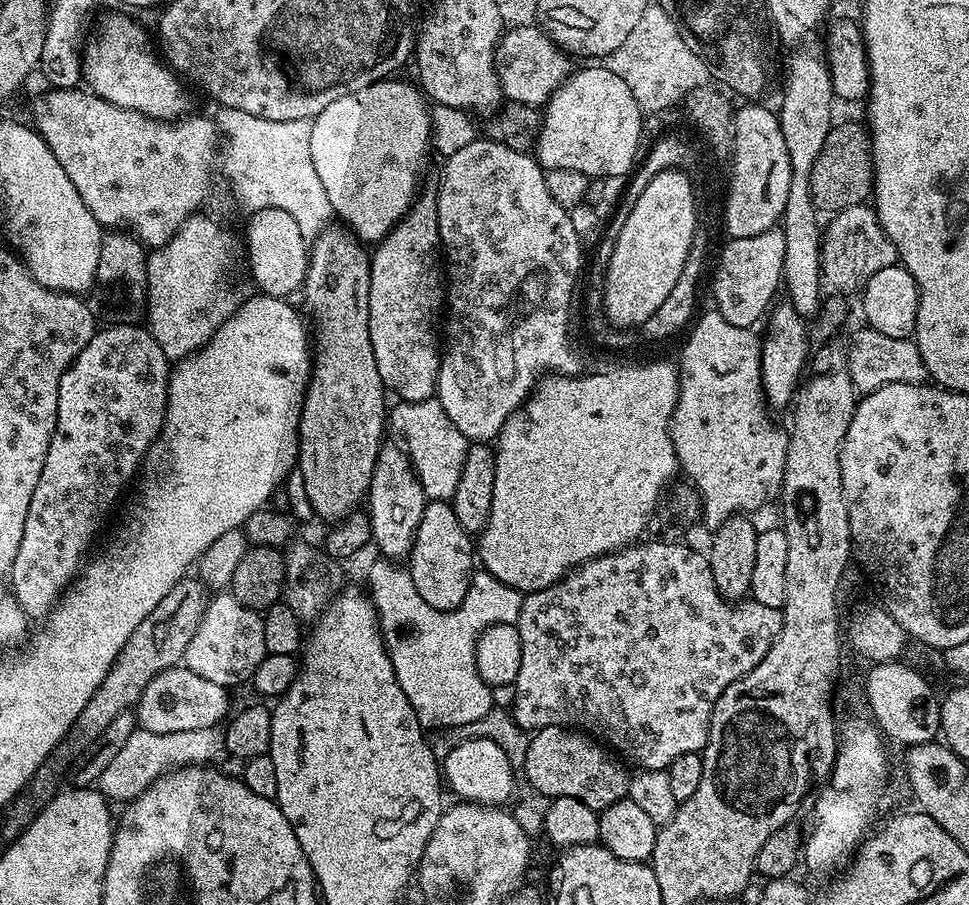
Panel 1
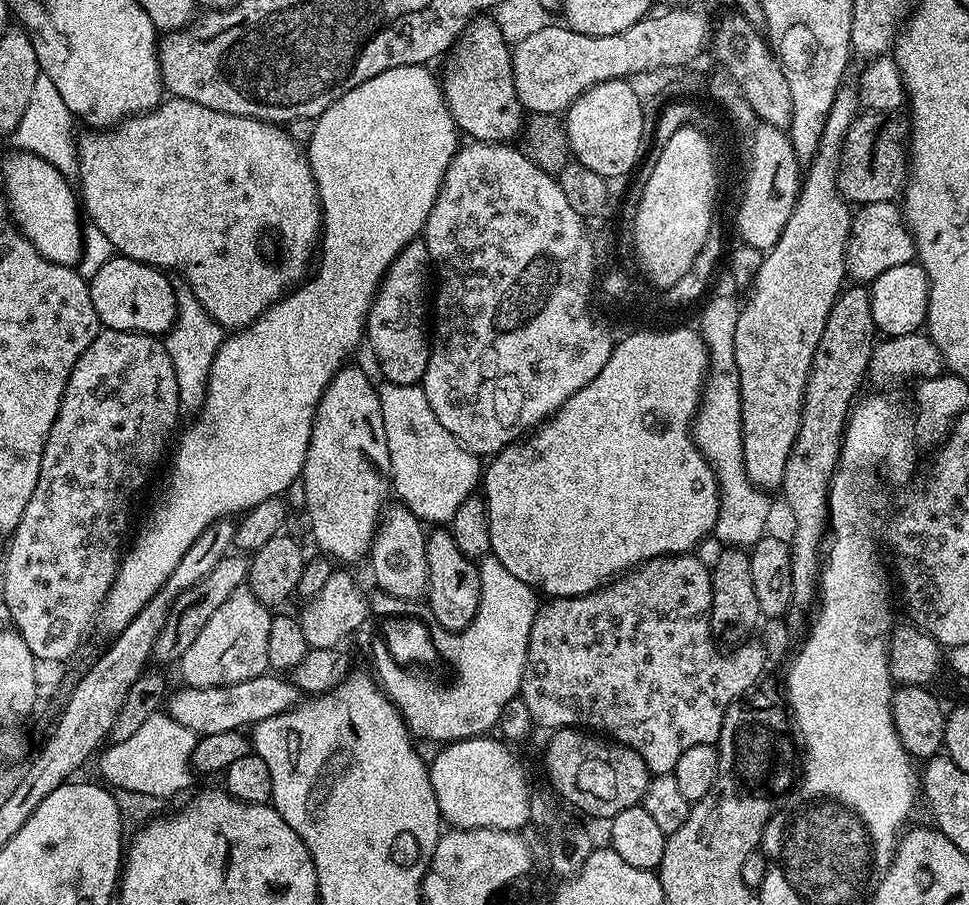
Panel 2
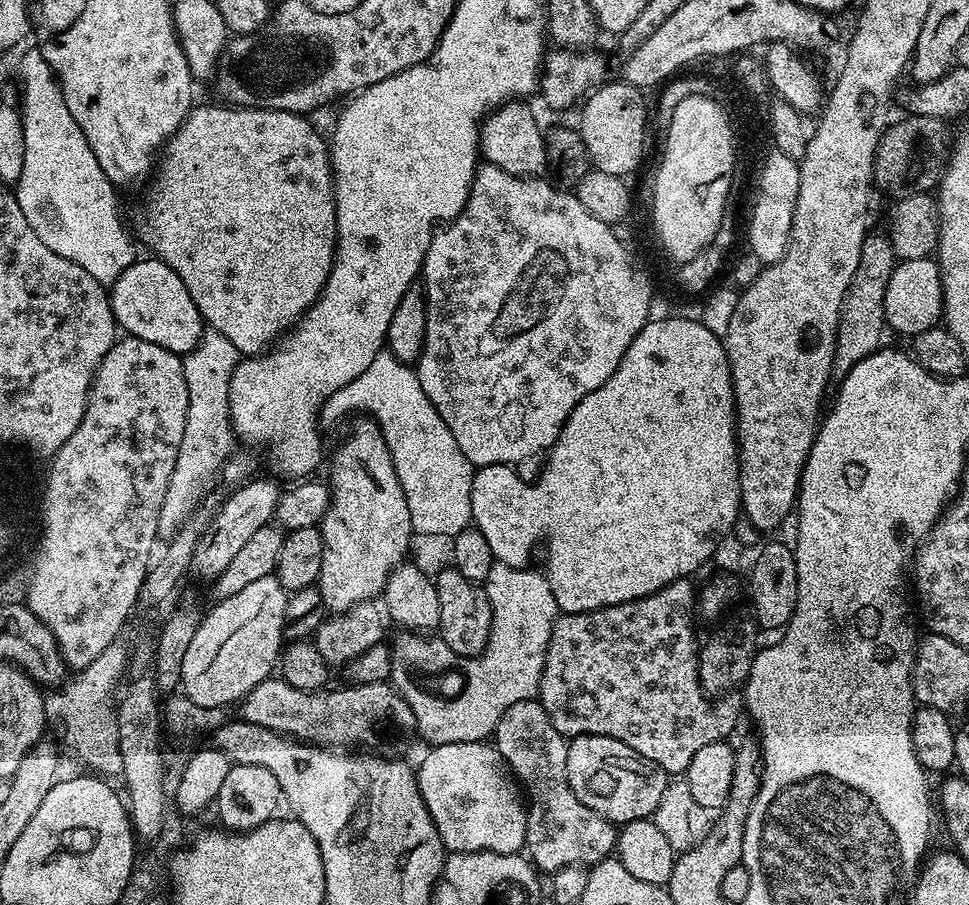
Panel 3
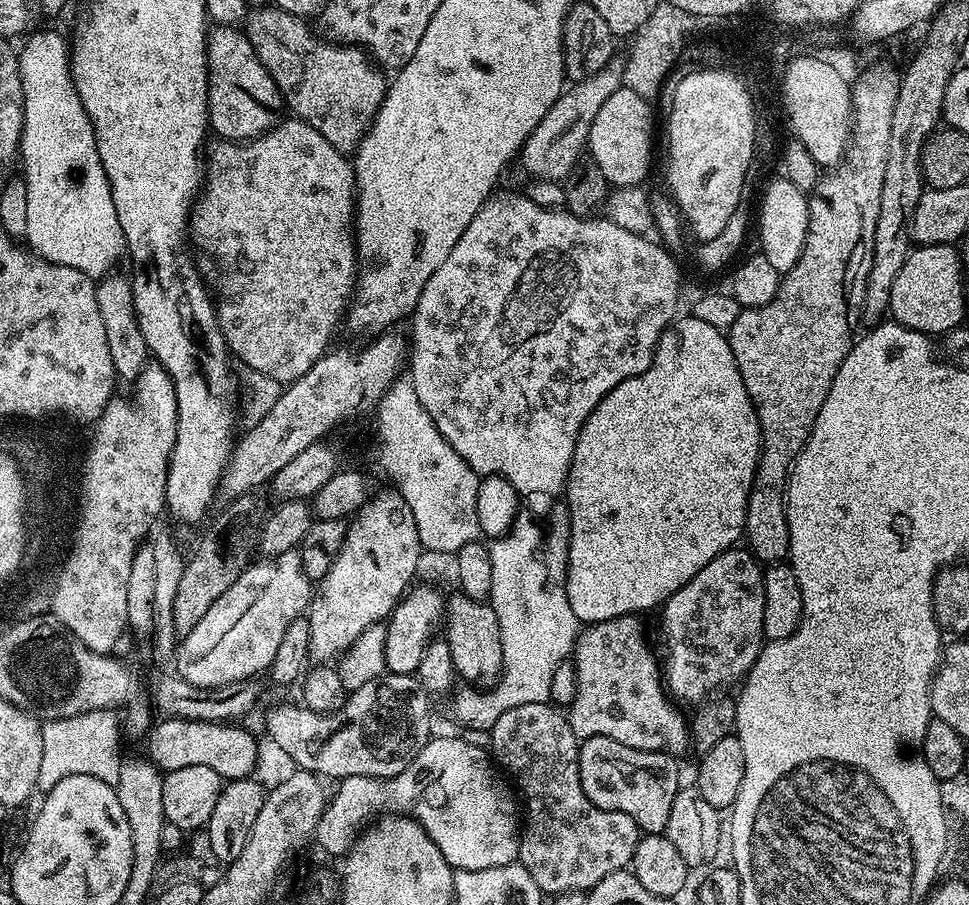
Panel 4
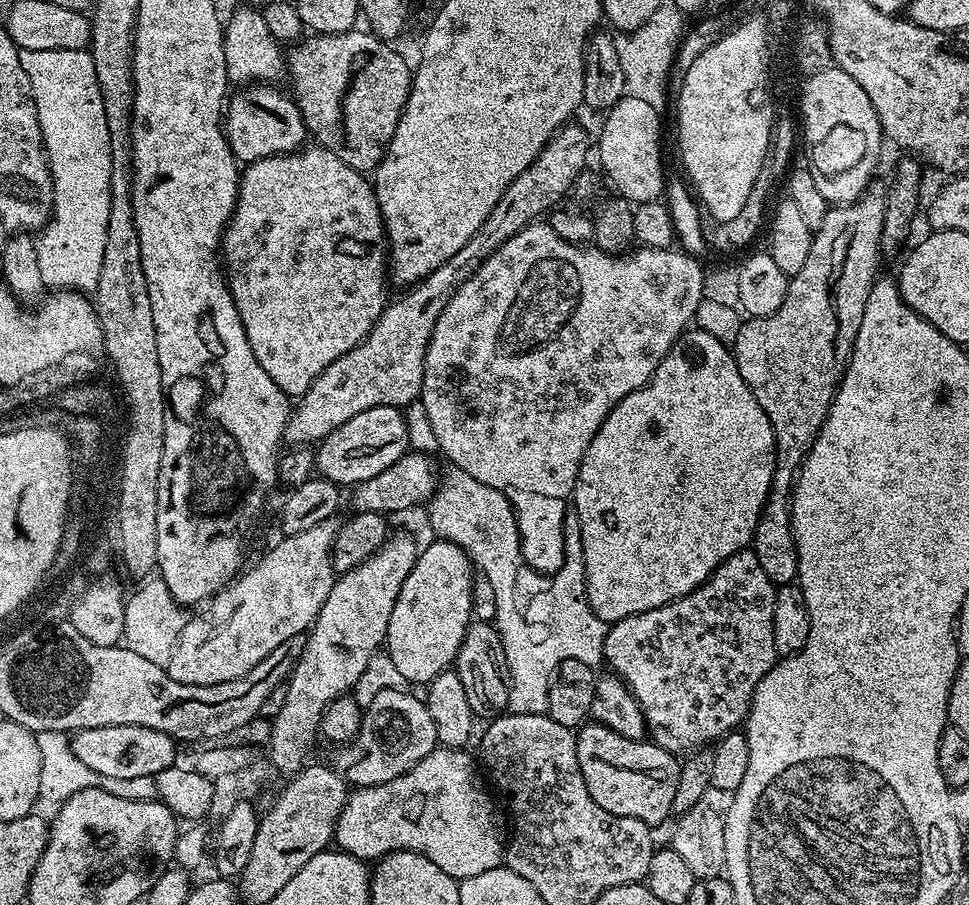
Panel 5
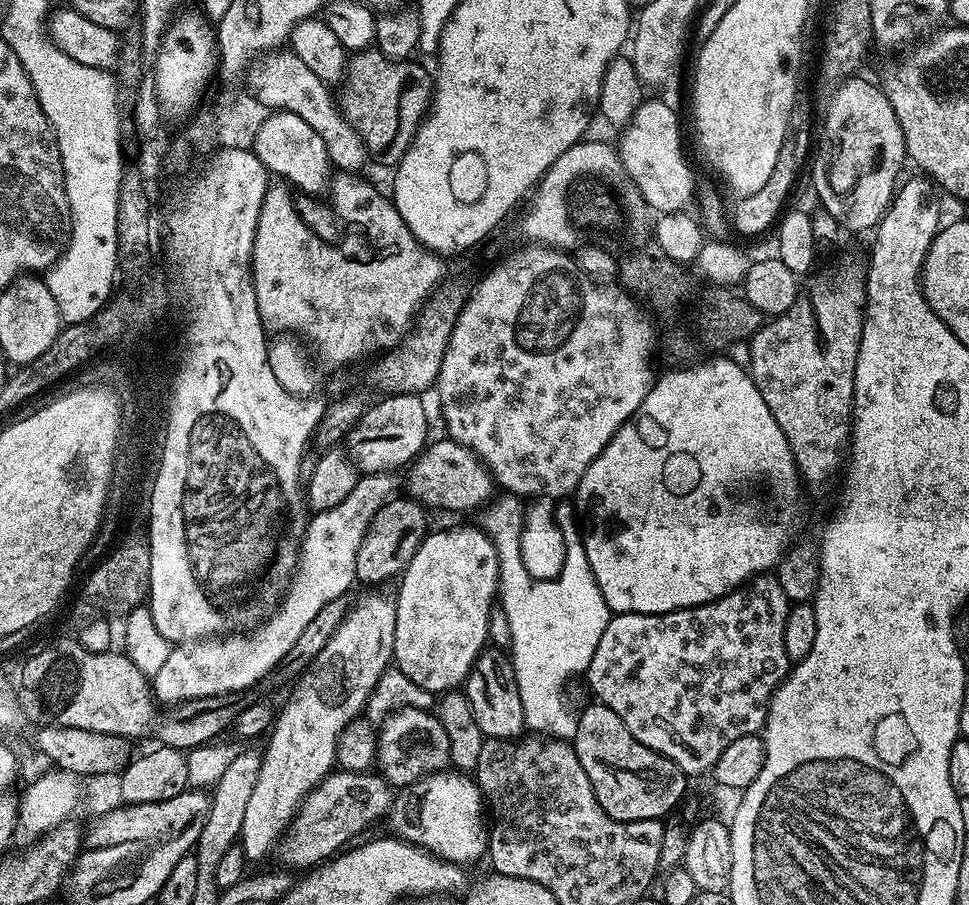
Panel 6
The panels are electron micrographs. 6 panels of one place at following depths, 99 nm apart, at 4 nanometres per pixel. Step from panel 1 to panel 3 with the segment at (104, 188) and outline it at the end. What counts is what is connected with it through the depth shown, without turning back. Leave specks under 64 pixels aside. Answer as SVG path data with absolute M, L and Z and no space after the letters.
M204 104L193 107L188 117L182 122L182 126L171 136L168 143L164 145L158 156L158 167L155 169L154 177L156 181L148 188L148 193L144 196L144 205L140 208L140 221L136 224L136 232L140 235L140 240L146 247L152 248L151 255L155 259L161 260L166 266L170 266L170 270L174 270L174 274L178 274L178 278L182 278L182 286L186 286L186 290L190 290L190 298L194 302L194 306L200 312L200 319L211 331L222 334L222 338L230 338L230 342L234 342L234 346L245 357L259 356L265 350L273 347L295 325L296 321L312 307L312 303L320 299L320 291L324 289L326 278L332 269L332 260L336 257L336 199L334 198L334 186L332 185L332 158L330 155L329 145L320 137L320 132L311 124L307 115L299 112L287 112L286 110L274 110L273 108L241 108L239 106L220 106L224 108L215 108L212 104Z

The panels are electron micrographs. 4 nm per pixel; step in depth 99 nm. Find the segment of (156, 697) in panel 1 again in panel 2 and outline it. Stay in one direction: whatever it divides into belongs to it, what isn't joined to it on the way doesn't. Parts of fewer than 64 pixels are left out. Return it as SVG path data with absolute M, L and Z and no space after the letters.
M276 674L255 676L252 680L226 684L223 688L180 686L173 696L171 693L167 697L166 711L191 732L209 736L210 734L235 732L243 729L245 727L243 724L254 726L259 720L287 712L294 704L292 692L294 693L293 685Z

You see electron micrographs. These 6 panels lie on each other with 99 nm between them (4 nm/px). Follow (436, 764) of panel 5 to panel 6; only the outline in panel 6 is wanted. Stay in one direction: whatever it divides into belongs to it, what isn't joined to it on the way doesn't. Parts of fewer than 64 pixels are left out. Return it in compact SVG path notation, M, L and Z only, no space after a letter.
M457 770L435 772L433 776L422 778L408 788L401 788L395 793L392 807L386 817L387 823L392 823L392 828L397 837L424 848L427 852L447 860L449 864L468 866L468 863L485 857L488 849L488 820L486 817L486 802L473 777Z

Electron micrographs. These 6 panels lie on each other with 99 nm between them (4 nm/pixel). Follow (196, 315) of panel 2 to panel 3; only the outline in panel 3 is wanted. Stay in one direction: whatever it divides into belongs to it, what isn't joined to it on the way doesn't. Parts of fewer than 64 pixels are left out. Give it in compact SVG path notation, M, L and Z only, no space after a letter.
M205 330L194 350L183 353L186 378L186 430L182 434L182 446L178 446L178 458L174 462L174 474L166 486L166 498L162 498L162 510L158 514L157 537L167 542L178 534L180 527L192 517L193 512L205 503L204 495L218 480L225 460L233 455L234 433L228 417L228 387L242 354L222 334Z

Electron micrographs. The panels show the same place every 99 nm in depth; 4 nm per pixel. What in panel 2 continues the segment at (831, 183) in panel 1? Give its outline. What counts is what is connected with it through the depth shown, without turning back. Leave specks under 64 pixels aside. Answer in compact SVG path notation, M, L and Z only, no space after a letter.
M864 110L850 126L844 139L844 150L840 154L840 177L836 180L841 196L849 205L863 206L874 202L895 201L903 193L906 183L906 149L910 144L910 124L902 117L900 112Z

